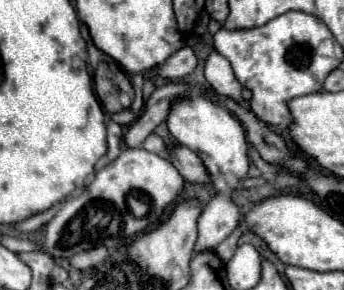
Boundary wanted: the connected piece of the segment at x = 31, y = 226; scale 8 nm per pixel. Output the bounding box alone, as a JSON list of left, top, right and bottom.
[16,208,54,232]

